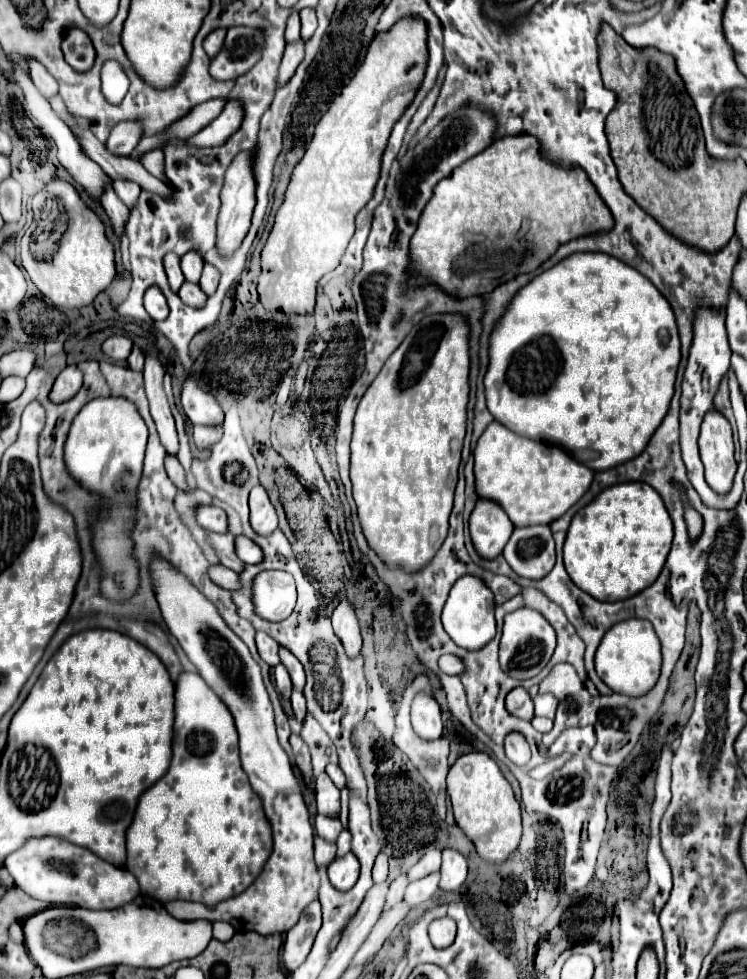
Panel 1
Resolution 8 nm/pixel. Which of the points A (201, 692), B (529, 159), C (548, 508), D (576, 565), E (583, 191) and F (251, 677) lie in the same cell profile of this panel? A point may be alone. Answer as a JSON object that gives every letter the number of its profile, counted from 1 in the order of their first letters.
{"A":1,"B":2,"C":3,"D":4,"E":2,"F":5}

